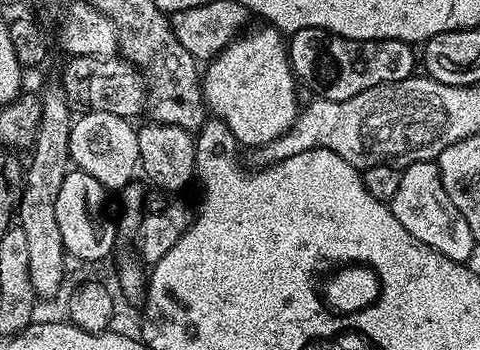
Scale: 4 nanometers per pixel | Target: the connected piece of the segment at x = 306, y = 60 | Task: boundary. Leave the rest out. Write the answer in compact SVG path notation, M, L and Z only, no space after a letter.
M303 29L291 34L287 42L292 71L301 82L313 89L317 98L345 101L370 91L382 83L394 83L413 76L418 69L418 53L407 41L359 41L346 39L328 29Z

